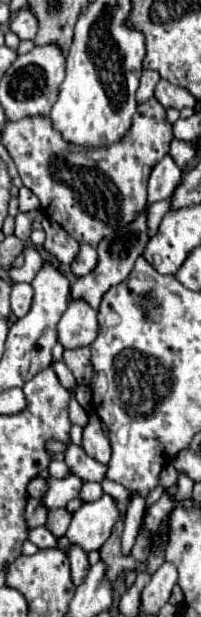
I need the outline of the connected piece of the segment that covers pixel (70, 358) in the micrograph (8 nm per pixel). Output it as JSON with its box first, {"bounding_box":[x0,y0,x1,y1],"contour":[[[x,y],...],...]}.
{"bounding_box":[62,347,92,385],"contour":[[[88,347],[64,349],[62,361],[74,373],[78,385],[88,385],[88,379],[92,377],[92,363],[90,363],[90,351],[88,351]]]}

